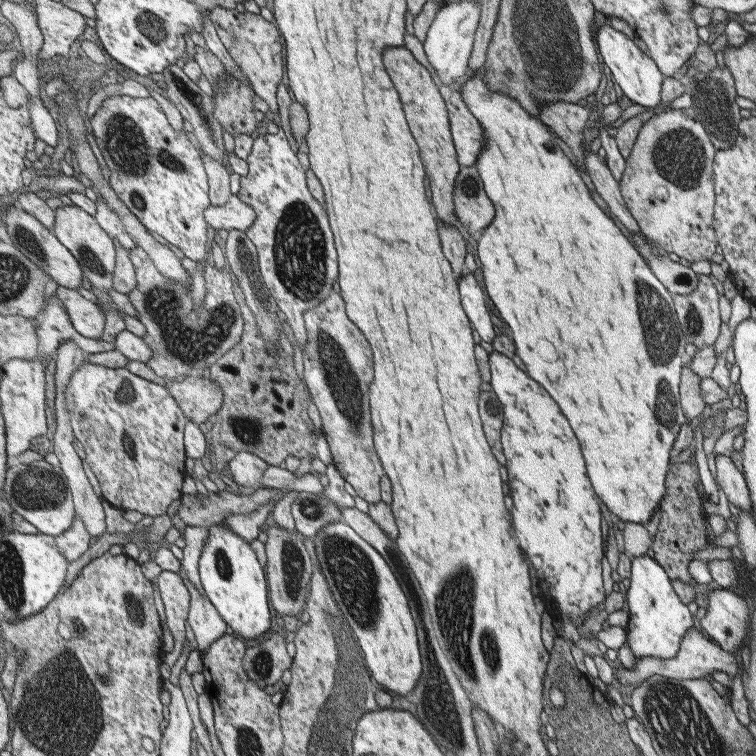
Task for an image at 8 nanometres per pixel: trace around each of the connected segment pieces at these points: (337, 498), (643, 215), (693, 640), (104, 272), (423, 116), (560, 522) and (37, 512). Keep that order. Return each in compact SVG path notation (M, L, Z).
M333 464L325 466L321 494L299 492L291 503L295 532L312 539L318 530L341 520L340 508L354 508L354 500L343 488L343 478Z
M693 108L682 110L661 110L646 120L638 130L635 142L631 147L618 187L627 210L638 224L643 236L665 252L673 252L679 258L691 262L708 260L717 250L713 236L713 162L715 148L711 146L704 126L699 122Z
M701 628L693 629L681 642L680 652L676 657L664 660L657 660L650 656L636 658L632 668L625 669L618 666L615 675L615 684L634 684L638 685L640 682L647 680L647 677L655 674L663 674L669 678L677 680L685 680L687 678L705 678L705 674L713 674L713 670L725 671L731 677L737 674L737 670L741 670L741 662L737 662L739 653L729 652L728 650L721 650L708 634L702 632Z
M63 205L56 209L56 227L53 232L82 266L83 272L91 282L92 290L97 295L100 308L104 312L119 310L119 306L113 302L109 294L109 290L114 288L114 272L117 263L117 242L114 238L103 230L96 217L77 205Z
M391 47L385 50L385 70L393 74L393 82L397 82L397 90L401 90L401 102L405 102L405 114L409 114L409 126L413 126L413 138L419 146L419 156L425 168L425 176L432 190L433 206L436 208L437 218L447 225L453 224L453 203L451 192L454 192L456 177L458 176L455 151L449 136L449 125L445 104L429 76L429 72L413 60L413 56L404 47Z
M491 351L488 354L490 381L489 390L501 402L505 424L501 428L501 446L507 460L509 482L513 482L513 526L517 526L517 542L521 542L521 550L529 554L529 562L533 562L533 570L539 578L539 588L547 596L548 607L559 609L559 615L569 616L571 622L581 624L581 616L589 612L603 600L603 582L601 582L601 514L599 514L599 498L593 494L591 484L585 474L585 464L579 452L579 444L565 420L559 412L557 404L547 396L547 392L533 382L525 372L521 372L507 356Z
M39 460L8 468L3 490L13 513L21 514L40 533L57 537L71 529L76 518L74 496L67 483L61 468Z

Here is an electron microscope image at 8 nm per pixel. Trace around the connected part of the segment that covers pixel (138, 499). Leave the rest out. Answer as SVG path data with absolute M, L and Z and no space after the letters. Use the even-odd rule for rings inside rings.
M90 361L84 362L83 366L75 372L71 382L68 383L66 401L72 416L74 433L76 434L76 438L82 443L84 451L87 452L87 454L85 454L85 462L89 465L92 472L96 474L104 498L119 509L138 511L142 515L155 518L156 520L166 518L169 506L171 506L175 500L182 498L181 490L183 490L183 482L185 482L187 472L187 470L185 470L185 458L187 458L185 452L185 429L189 421L180 403L176 401L176 398L173 398L167 385L151 382L149 379L133 374L133 371L127 368L109 368L101 364L93 364Z

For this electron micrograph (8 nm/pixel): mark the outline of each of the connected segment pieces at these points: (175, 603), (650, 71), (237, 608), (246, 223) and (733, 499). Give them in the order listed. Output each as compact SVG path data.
M163 570L156 581L165 606L167 625L174 638L173 650L164 658L164 662L171 667L175 666L183 654L185 642L191 638L188 624L191 592L180 573Z
M608 25L601 26L597 30L597 50L600 51L601 62L605 63L609 77L621 88L622 93L633 104L646 108L654 108L659 104L659 86L663 76L657 70L658 66L653 64L653 59L637 48L637 46L621 34L620 31L613 30Z
M219 525L207 529L207 538L200 560L199 584L203 594L222 616L225 624L239 637L255 638L269 628L267 579L251 550L237 533Z
M231 195L228 202L221 206L210 206L205 209L205 222L211 232L216 230L240 230L245 232L251 228L256 213L251 206Z
M715 455L715 482L721 488L725 497L741 512L751 514L751 503L748 489L741 472L735 468L727 455Z

